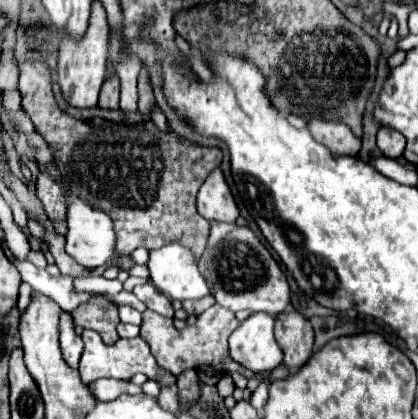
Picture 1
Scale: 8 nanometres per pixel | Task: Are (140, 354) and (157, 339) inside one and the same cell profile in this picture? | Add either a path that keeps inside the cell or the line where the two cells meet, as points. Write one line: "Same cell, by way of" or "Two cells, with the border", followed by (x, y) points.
Two cells, with the border (139, 336), (149, 345), (152, 355), (156, 358), (158, 365), (160, 365), (160, 367), (163, 367), (163, 371)

